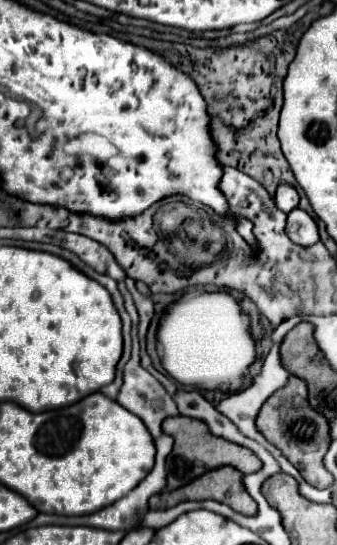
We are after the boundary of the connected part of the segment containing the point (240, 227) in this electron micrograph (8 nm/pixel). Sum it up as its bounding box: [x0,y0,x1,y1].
[237,218,255,245]

